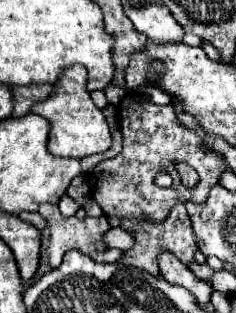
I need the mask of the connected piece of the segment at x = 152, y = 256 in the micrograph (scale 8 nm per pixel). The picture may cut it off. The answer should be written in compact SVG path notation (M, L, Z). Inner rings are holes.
M182 203L172 207L172 211L164 219L164 223L152 223L150 219L124 219L124 217L120 217L120 227L126 229L134 237L136 243L132 245L132 249L124 251L124 255L118 259L118 263L132 265L136 269L142 269L142 271L154 275L154 277L160 277L160 267L158 267L158 255L160 253L168 251L168 253L176 255L176 259L180 259L188 267L194 261L194 255L198 251L196 237L192 231L192 223L188 221L188 215L186 215L186 209Z

